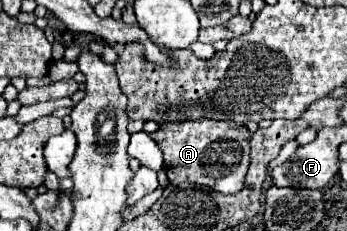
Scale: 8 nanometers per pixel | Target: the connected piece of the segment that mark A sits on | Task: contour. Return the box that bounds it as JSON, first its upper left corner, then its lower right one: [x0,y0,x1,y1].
[151,120,251,194]

